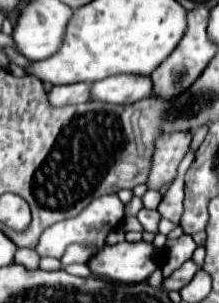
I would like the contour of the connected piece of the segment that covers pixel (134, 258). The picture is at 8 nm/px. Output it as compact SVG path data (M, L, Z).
M116 243L106 245L88 261L94 275L110 277L114 281L142 283L160 267L160 253L154 243Z

